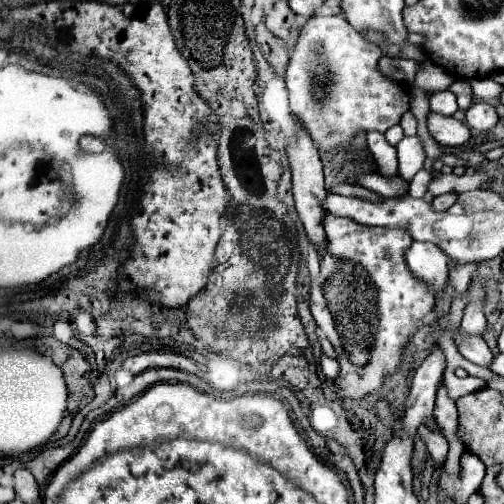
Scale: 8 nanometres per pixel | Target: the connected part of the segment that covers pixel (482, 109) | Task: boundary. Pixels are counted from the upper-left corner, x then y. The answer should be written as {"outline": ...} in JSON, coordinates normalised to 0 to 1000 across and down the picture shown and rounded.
{"outline":[[[970,204],[935,208],[923,220],[923,232],[927,232],[927,248],[935,252],[938,264],[970,264],[986,248],[982,212],[970,208]]]}

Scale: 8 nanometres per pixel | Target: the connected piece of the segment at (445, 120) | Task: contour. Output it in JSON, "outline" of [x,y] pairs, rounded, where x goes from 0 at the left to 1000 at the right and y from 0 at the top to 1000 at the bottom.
{"outline":[[[871,224],[847,228],[847,256],[851,256],[855,272],[883,292],[911,292],[911,288],[927,284],[935,272],[931,252],[923,244],[899,236],[899,232],[887,232],[887,228],[871,228]]]}

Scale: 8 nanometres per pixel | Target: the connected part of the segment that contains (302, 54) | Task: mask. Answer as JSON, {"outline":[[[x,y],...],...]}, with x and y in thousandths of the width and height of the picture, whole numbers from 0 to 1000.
{"outline":[[[677,30],[617,34],[597,58],[565,165],[581,228],[597,236],[637,300],[681,300],[708,260],[764,264],[812,216],[808,173],[748,141],[748,121],[760,105],[728,81]]]}

